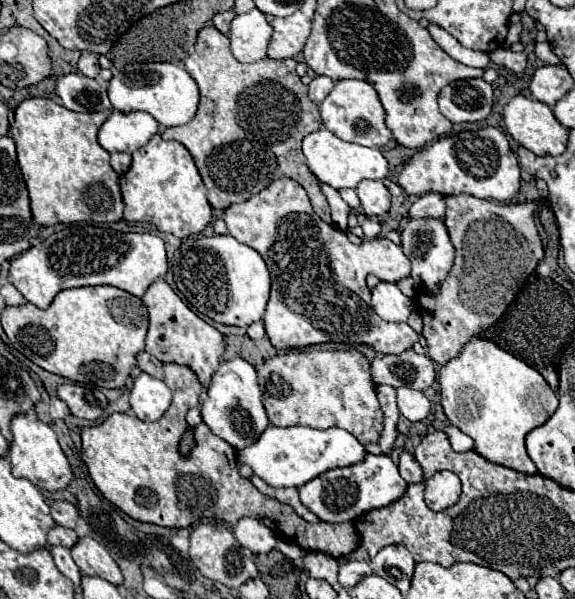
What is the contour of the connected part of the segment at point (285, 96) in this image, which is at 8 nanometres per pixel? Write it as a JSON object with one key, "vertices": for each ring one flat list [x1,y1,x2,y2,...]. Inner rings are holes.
{"vertices":[[214,25,198,33,194,53,184,59,186,71,200,87,200,105,194,119,180,127,168,127,162,139,182,143,200,171,208,189,208,201,216,209,244,203,270,181,290,177,310,195,314,211,330,221,330,205,320,181,310,173,300,149,304,135,322,129,318,105,310,101,308,87,296,75,294,59,262,59,246,65,230,53,230,41]]}

